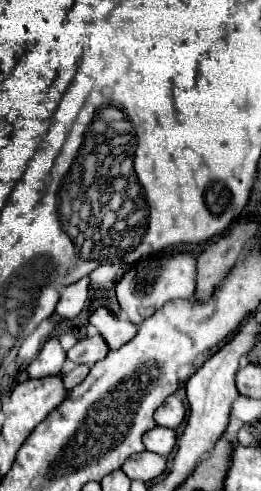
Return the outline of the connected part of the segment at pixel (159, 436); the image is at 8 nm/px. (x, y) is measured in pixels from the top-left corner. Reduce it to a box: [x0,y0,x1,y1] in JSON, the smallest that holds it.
[143,428,175,456]

